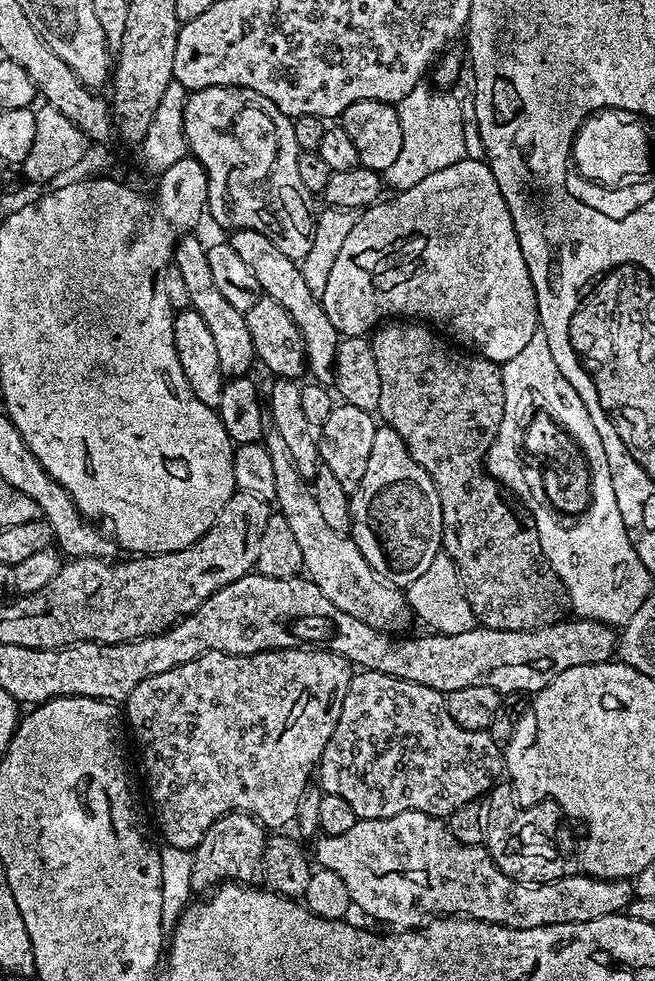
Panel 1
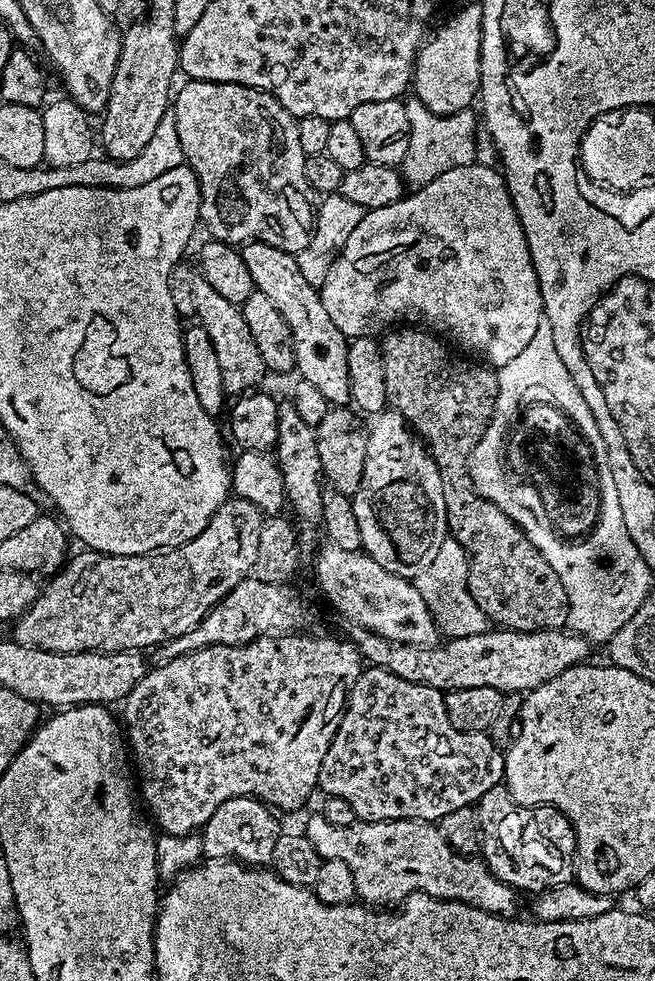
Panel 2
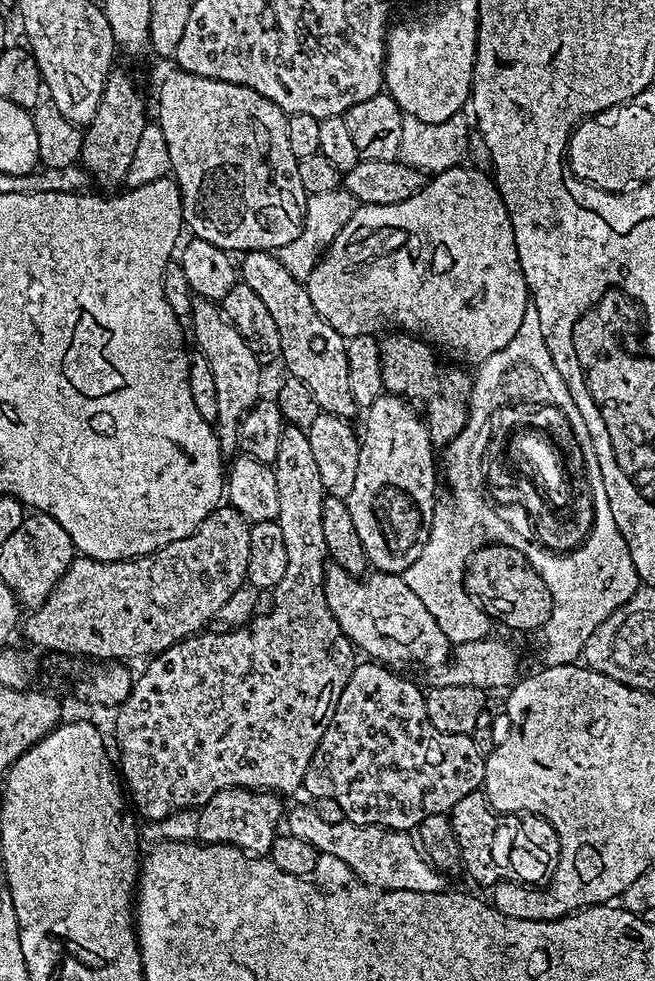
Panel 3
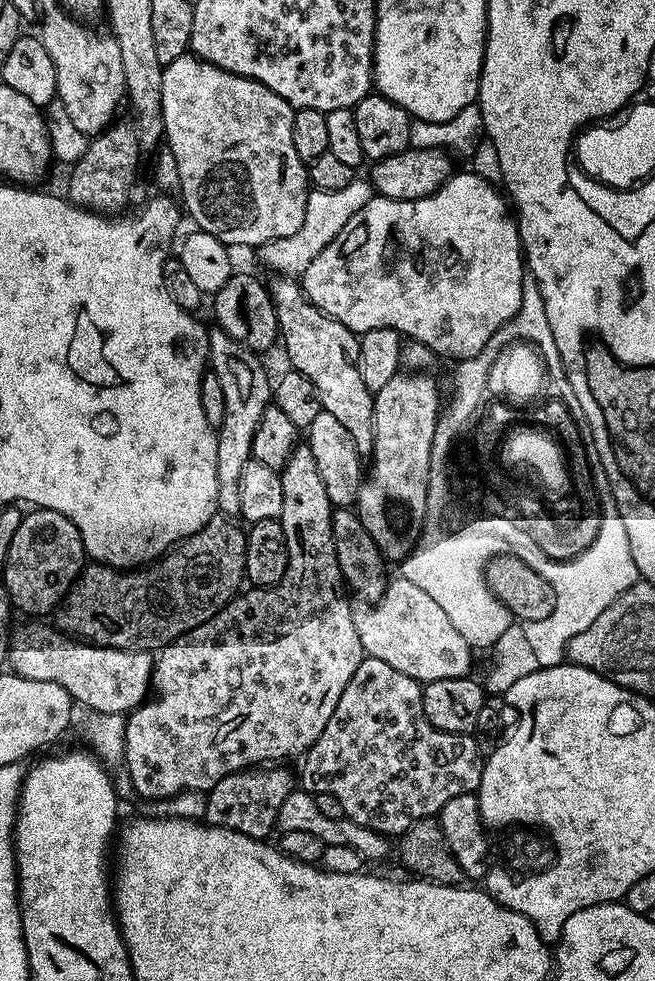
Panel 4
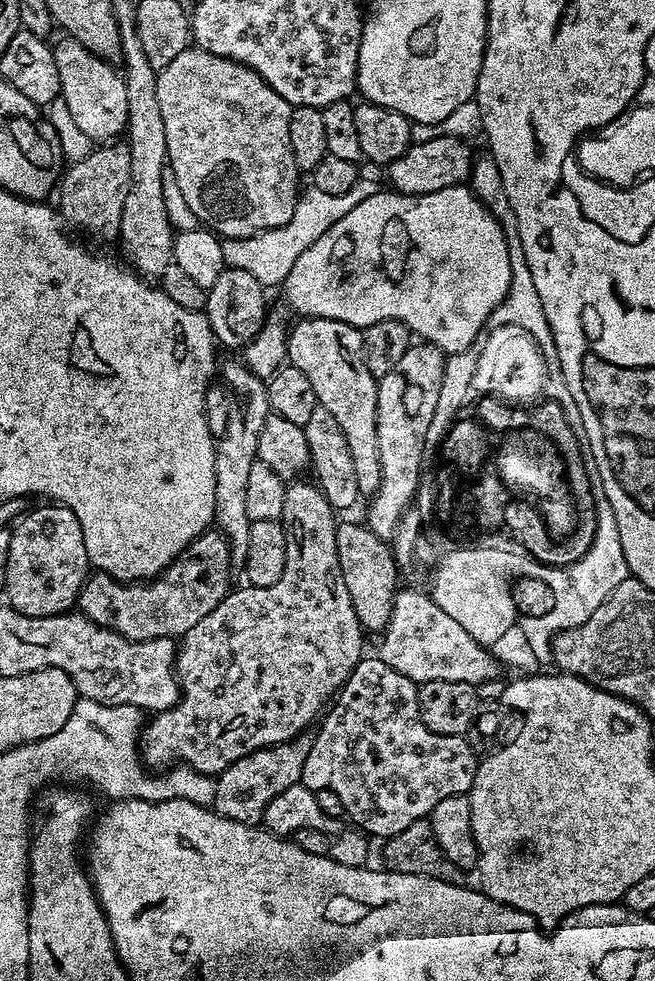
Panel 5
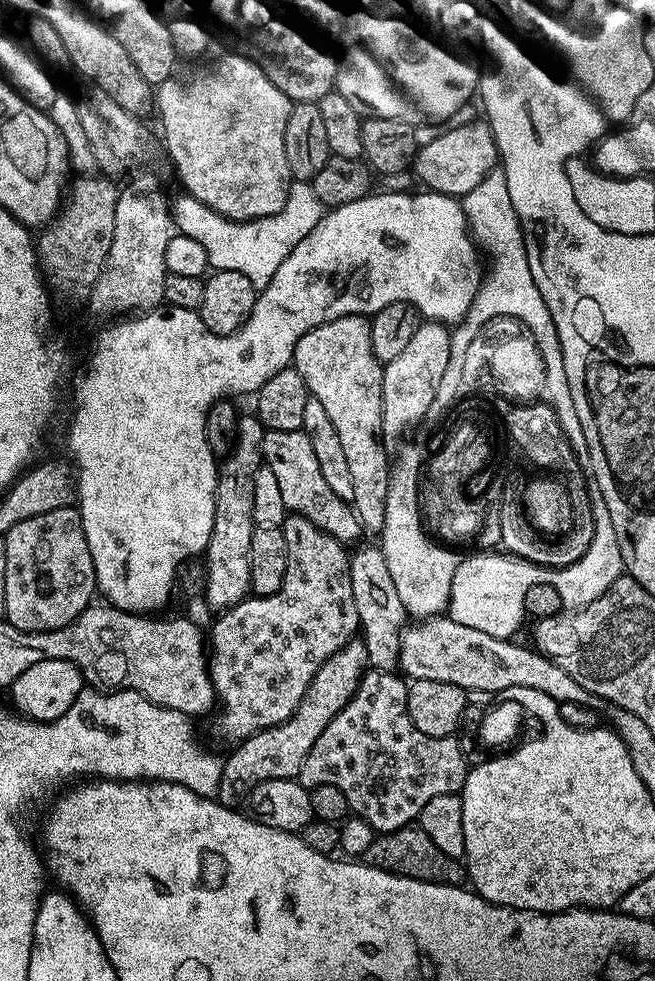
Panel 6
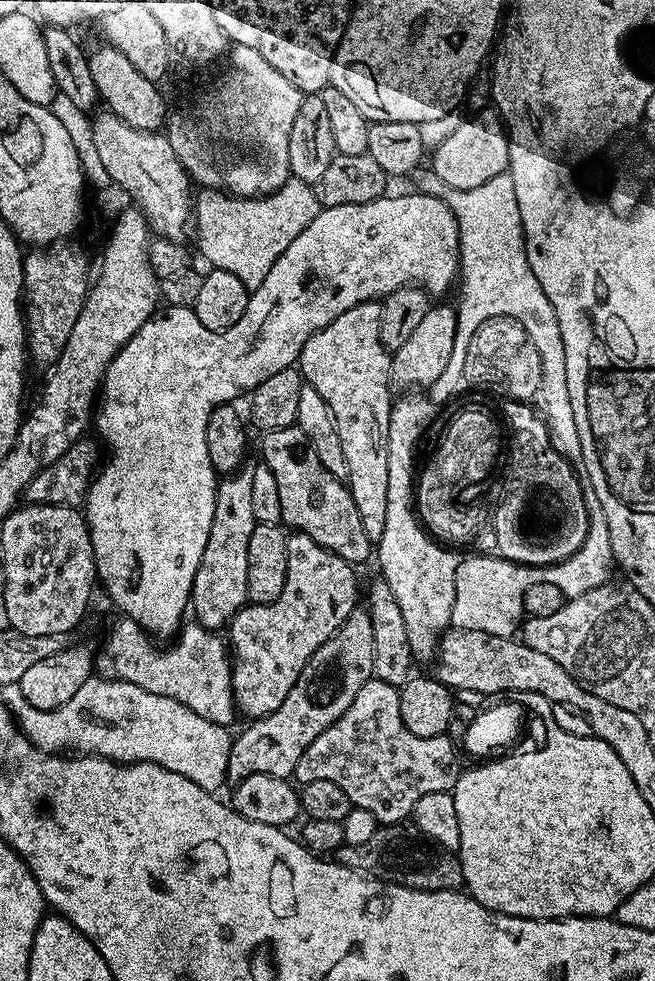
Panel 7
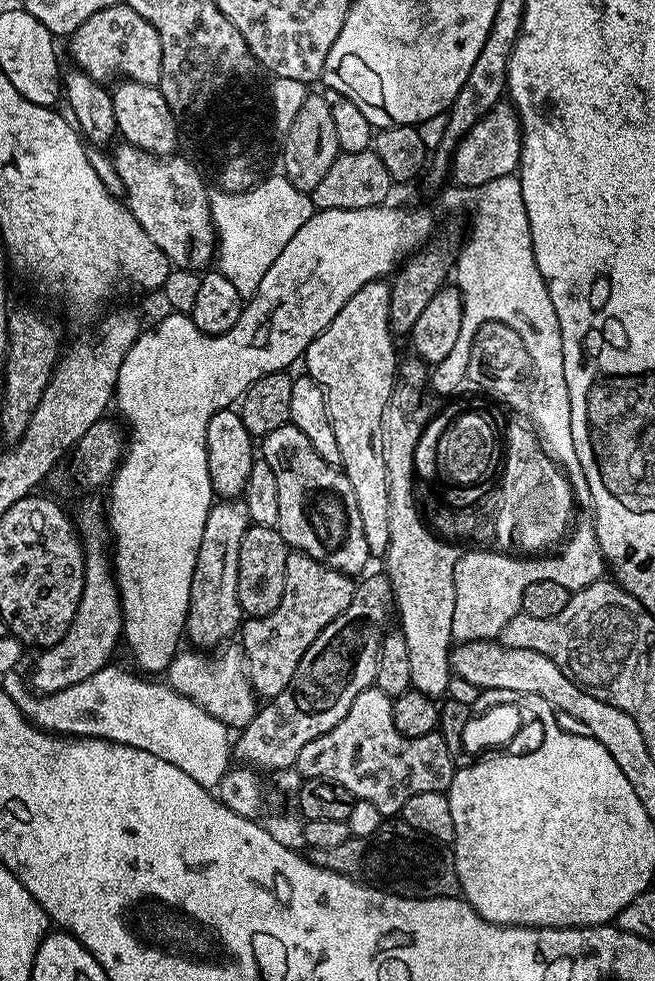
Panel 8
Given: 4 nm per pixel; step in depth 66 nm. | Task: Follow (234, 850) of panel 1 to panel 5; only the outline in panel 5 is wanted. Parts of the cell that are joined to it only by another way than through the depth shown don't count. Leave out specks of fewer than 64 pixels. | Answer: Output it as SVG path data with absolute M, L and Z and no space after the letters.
M301 734L286 744L265 746L238 756L215 777L216 789L210 805L212 811L234 822L259 825L264 819L264 807L278 798L282 790L290 790L290 786L300 783L302 766L306 762L306 754L310 754L311 745L312 736Z

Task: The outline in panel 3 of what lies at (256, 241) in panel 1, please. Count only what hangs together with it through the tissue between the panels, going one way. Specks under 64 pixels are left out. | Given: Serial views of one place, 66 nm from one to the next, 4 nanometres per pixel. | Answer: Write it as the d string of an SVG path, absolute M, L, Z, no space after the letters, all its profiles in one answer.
M246 252L243 253L241 260L244 261L239 261L238 272L242 277L242 283L250 286L250 290L254 290L258 294L258 298L262 298L262 303L266 305L266 310L270 310L270 314L278 326L279 359L284 360L285 366L288 367L287 375L298 378L302 382L306 382L306 386L310 386L310 394L314 394L320 411L352 418L352 415L358 411L358 405L352 397L352 383L348 369L348 344L343 331L330 326L330 322L326 322L326 318L320 316L320 311L310 298L305 281L294 278L294 274L290 274L290 270L286 270L286 266L282 266L279 255L272 252Z

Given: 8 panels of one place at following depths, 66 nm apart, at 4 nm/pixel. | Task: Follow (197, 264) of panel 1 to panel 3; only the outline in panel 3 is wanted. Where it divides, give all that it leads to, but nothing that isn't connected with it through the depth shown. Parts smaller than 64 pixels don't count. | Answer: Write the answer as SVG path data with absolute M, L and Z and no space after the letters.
M203 298L193 299L190 317L190 336L196 339L199 355L210 362L210 374L214 374L214 390L218 397L218 414L214 421L216 437L220 440L220 450L225 457L237 455L240 447L238 426L244 415L262 398L260 392L260 364L261 357L242 338L240 331L229 322L224 315L224 309L217 301Z

